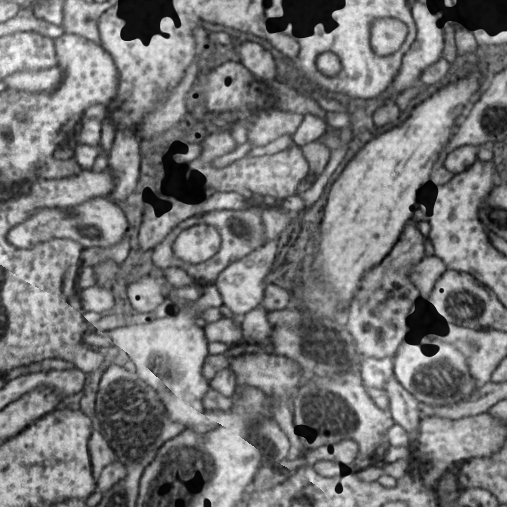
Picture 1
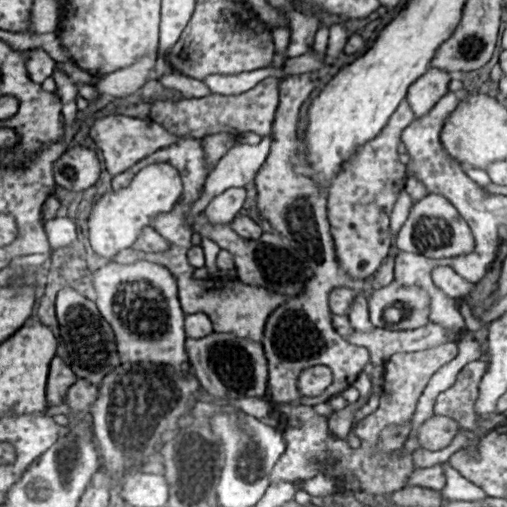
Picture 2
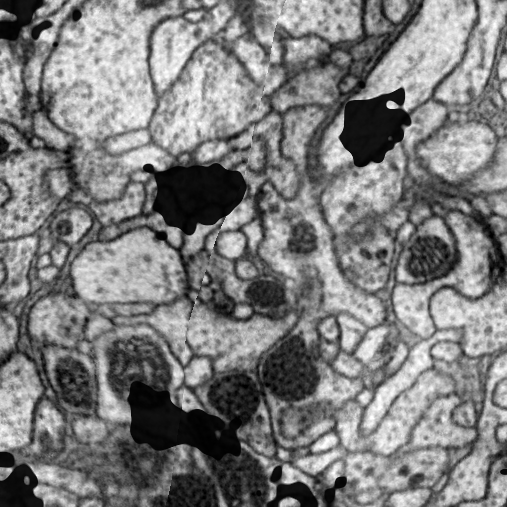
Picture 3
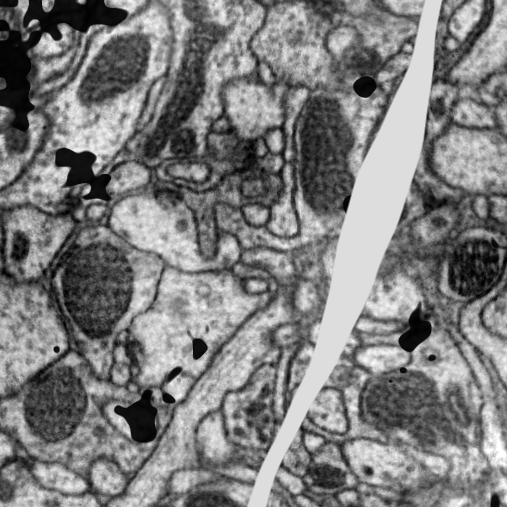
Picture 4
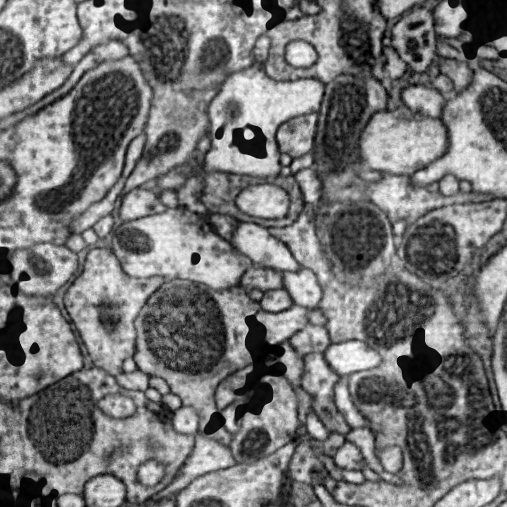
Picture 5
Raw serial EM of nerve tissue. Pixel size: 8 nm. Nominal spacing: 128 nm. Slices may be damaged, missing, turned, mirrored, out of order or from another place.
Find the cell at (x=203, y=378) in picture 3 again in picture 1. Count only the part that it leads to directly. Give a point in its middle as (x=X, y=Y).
(x=226, y=382)

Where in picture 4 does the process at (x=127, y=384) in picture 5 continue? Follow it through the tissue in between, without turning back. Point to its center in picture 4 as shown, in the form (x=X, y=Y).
(x=120, y=374)

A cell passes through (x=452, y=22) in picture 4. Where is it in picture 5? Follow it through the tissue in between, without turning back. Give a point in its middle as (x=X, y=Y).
(x=452, y=15)

